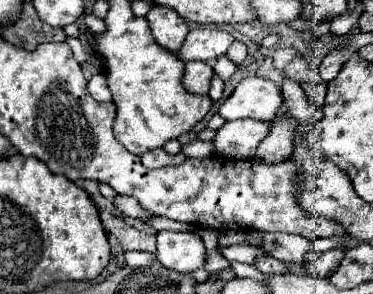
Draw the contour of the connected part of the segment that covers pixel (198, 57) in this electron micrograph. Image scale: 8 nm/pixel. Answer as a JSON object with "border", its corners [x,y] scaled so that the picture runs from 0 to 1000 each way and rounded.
{"border":[[[542,92],[515,99],[499,126],[499,153],[488,153],[488,180],[477,194],[488,207],[563,207],[606,180],[622,153],[627,126],[584,92]]]}

